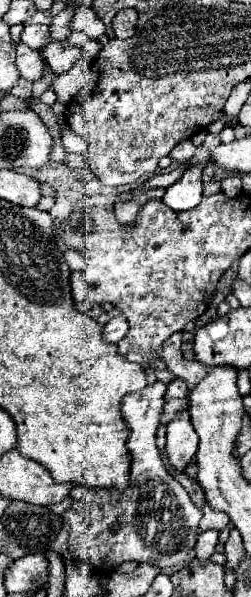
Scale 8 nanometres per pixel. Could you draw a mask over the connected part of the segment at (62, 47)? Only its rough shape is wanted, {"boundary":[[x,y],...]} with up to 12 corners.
{"boundary":[[67,40],[49,42],[43,56],[55,74],[63,74],[81,58]]}

